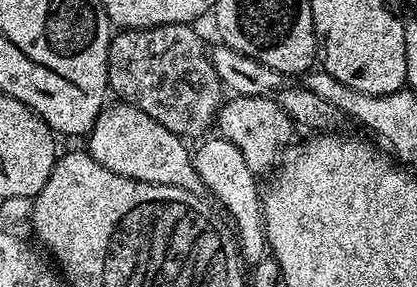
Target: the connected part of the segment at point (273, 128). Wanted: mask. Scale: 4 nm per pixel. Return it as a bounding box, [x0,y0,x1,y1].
[216,96,296,178]

